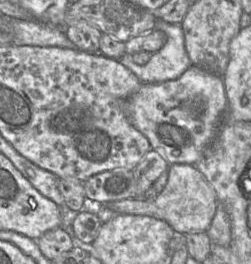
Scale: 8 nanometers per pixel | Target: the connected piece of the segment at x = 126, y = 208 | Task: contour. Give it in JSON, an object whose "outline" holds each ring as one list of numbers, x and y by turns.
{"outline":[[171,164,163,191,154,199,135,197,106,204,116,214,133,214,154,217,167,222,176,233,206,232,215,215,218,199,214,189,202,173,189,164]]}

